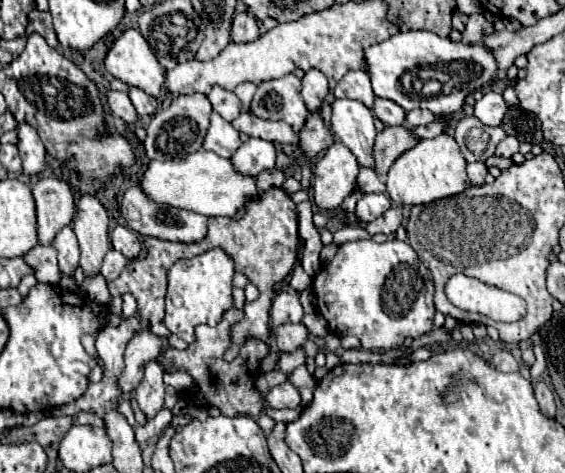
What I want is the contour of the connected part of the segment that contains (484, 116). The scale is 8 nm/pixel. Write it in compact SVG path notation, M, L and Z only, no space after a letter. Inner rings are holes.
M487 91L477 103L475 103L475 117L483 125L497 127L503 123L503 117L507 113L507 103L503 101L503 95L495 91Z

